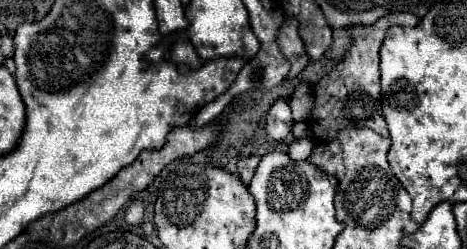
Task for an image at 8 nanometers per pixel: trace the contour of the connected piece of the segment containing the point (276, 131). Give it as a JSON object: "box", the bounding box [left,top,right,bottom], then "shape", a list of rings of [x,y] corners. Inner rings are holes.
{"box":[266,99,294,141],"shape":[[[278,99],[266,115],[266,135],[270,135],[276,141],[284,141],[290,135],[292,125],[294,119],[290,105],[284,99]]]}

